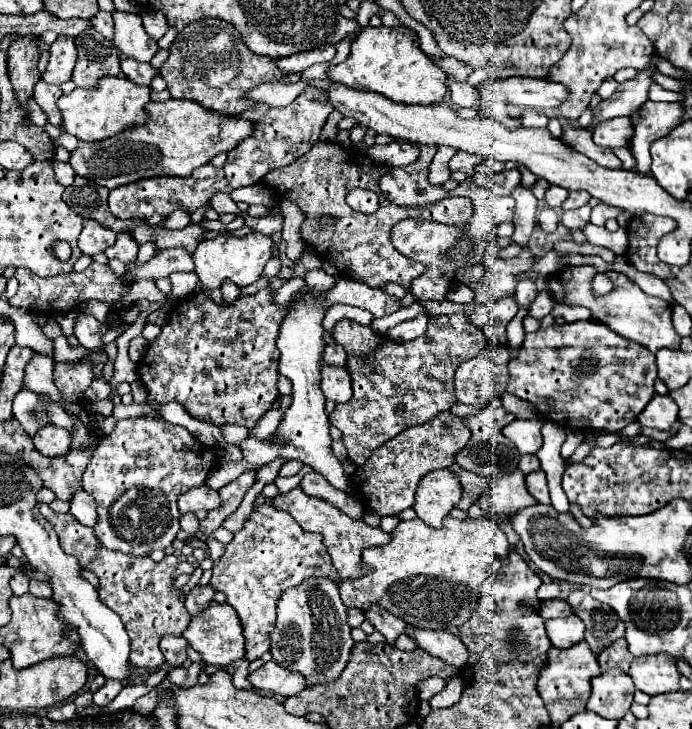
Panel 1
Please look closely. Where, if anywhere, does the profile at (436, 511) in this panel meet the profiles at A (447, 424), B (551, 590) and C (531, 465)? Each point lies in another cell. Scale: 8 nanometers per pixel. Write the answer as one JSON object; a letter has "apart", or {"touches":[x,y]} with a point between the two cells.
{"A":{"touches":[424,477]},"B":"apart","C":"apart"}

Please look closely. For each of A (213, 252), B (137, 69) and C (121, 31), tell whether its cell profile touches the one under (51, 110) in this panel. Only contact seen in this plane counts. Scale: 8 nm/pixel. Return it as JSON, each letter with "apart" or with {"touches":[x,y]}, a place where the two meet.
{"A":"apart","B":"apart","C":"apart"}

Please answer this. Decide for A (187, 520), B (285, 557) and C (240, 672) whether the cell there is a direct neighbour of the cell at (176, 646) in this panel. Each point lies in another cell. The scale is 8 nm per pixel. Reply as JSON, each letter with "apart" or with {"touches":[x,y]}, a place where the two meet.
{"A":"apart","B":"apart","C":"apart"}

